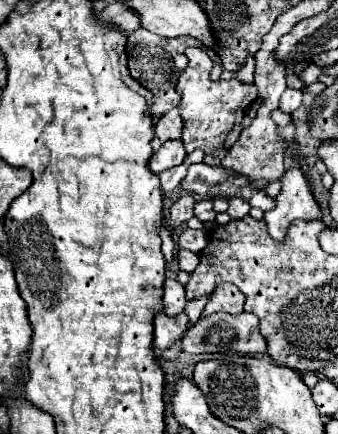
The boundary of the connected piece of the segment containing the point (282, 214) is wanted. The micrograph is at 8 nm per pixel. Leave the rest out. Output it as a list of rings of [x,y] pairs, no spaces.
[[[292,167],[284,173],[282,191],[276,197],[276,207],[264,213],[268,235],[276,241],[284,241],[290,223],[296,219],[322,219],[322,211],[300,167]]]

